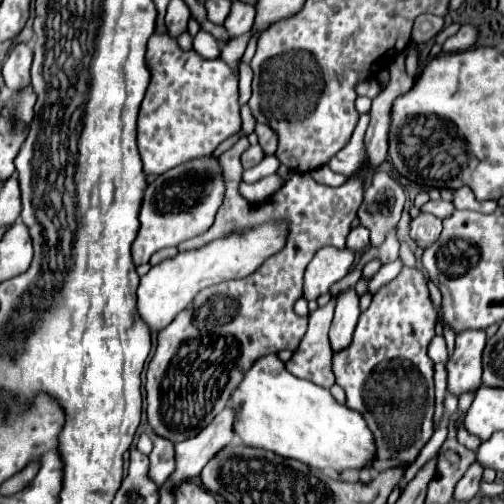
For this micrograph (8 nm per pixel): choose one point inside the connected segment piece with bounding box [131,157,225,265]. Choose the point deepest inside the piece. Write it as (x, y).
(180, 204)

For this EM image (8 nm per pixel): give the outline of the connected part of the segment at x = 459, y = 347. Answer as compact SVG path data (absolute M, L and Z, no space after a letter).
M465 329L455 335L455 353L447 363L449 391L461 395L481 385L481 353L485 347L485 331Z

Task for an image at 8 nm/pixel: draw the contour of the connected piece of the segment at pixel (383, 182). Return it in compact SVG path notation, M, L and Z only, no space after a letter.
M385 171L373 175L371 185L365 189L363 203L359 207L361 225L371 231L371 245L379 247L385 235L399 223L405 203L405 191L397 179Z

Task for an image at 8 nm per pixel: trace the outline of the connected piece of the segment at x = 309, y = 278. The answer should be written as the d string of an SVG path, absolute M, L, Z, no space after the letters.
M323 247L321 251L317 251L313 261L305 269L305 299L311 301L323 293L329 293L329 287L349 273L353 259L355 255L349 249Z

